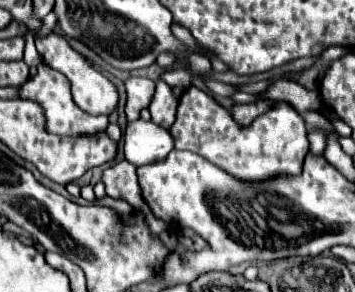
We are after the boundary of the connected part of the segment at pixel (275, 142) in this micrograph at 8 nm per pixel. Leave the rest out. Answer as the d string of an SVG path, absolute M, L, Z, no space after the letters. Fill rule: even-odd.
M190 85L190 89L182 93L178 117L170 127L170 133L176 141L176 149L198 153L244 181L262 181L282 173L298 175L310 145L304 119L290 103L274 103L262 117L256 117L246 129L242 129L228 109L224 109L214 97L196 85Z

